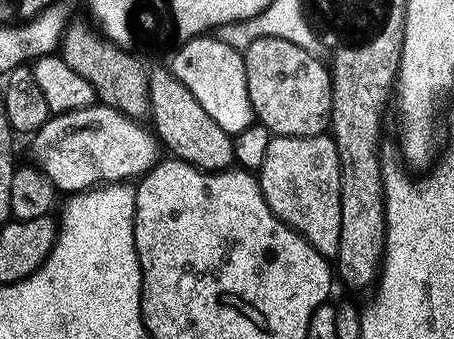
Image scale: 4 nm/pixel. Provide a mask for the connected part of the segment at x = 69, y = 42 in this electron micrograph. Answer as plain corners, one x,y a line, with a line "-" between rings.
82,23
76,24
75,27
74,24
67,26
60,44
62,60
88,80
93,86
97,100
103,106
116,108
122,115
133,119
143,118
149,112
147,68
144,69
132,55
133,52
113,44
106,36
91,27
85,27

